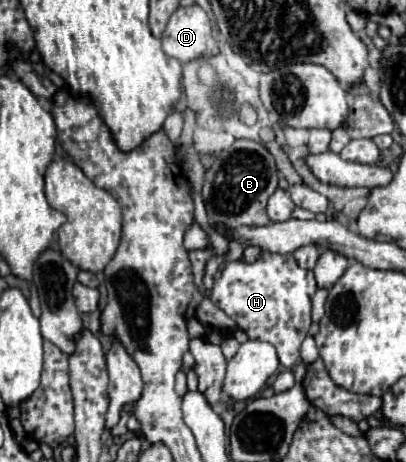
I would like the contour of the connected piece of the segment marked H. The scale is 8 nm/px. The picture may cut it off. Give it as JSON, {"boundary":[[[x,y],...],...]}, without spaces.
{"boundary":[[[262,252],[252,264],[228,262],[214,282],[210,300],[224,310],[240,330],[252,340],[268,342],[276,348],[282,366],[290,368],[300,360],[300,344],[312,324],[310,306],[316,292],[316,280],[310,270],[298,268],[292,254]]]}

